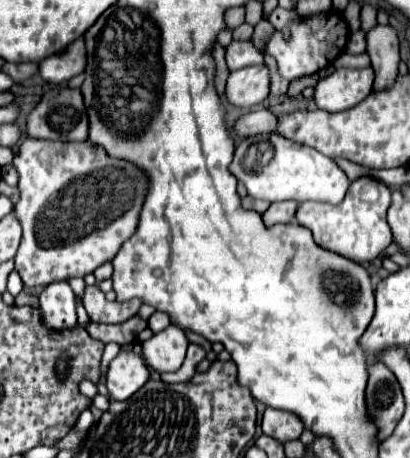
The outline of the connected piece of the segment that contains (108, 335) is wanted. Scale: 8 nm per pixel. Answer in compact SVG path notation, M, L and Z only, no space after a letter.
M132 316L130 320L126 320L122 324L94 324L94 322L90 322L86 326L86 330L94 340L100 340L104 344L116 342L116 344L124 346L124 344L134 342L138 332L142 332L146 326L148 326L146 320L140 320L138 316Z

